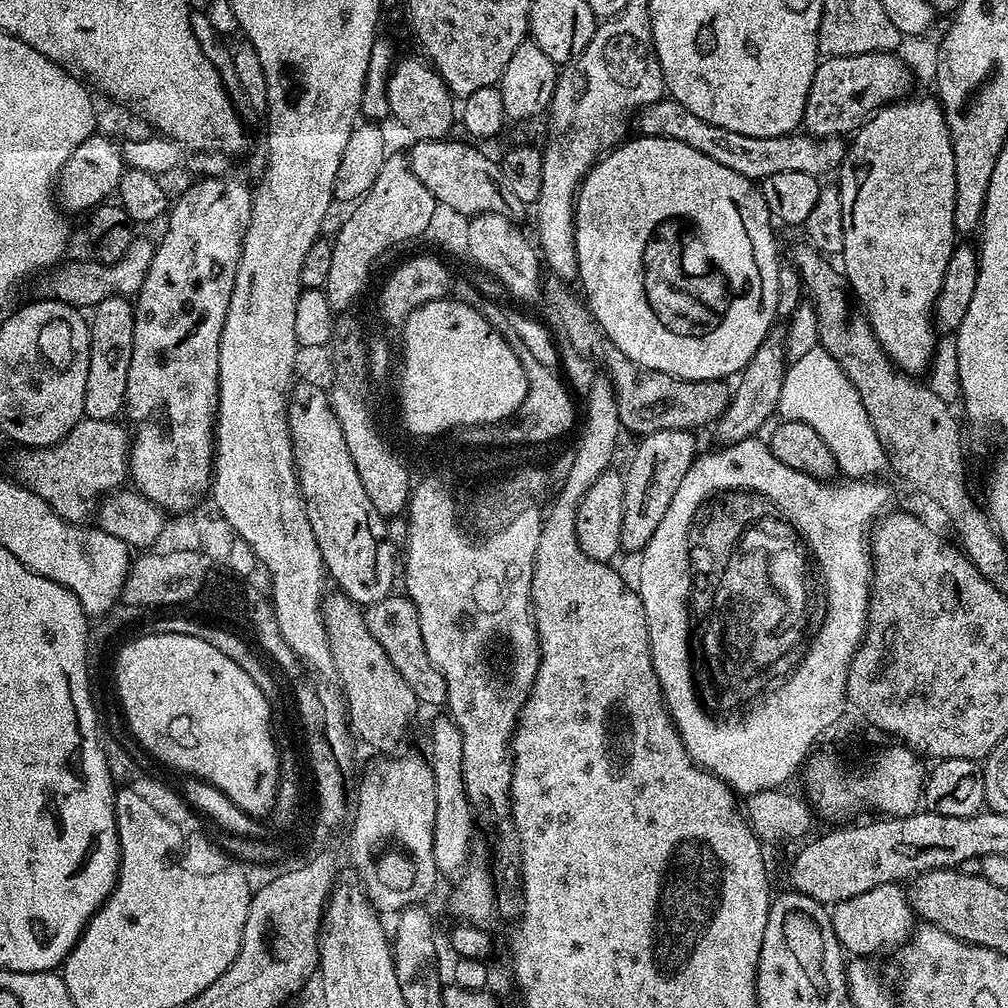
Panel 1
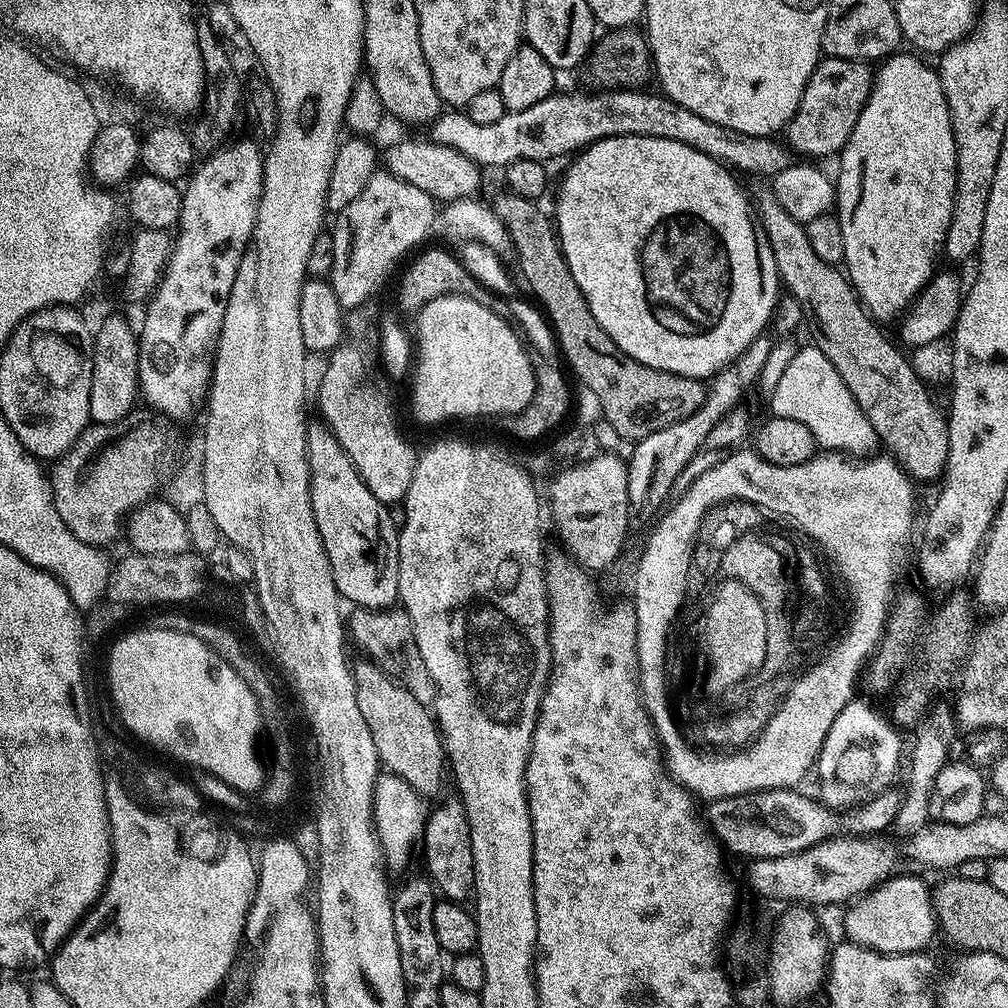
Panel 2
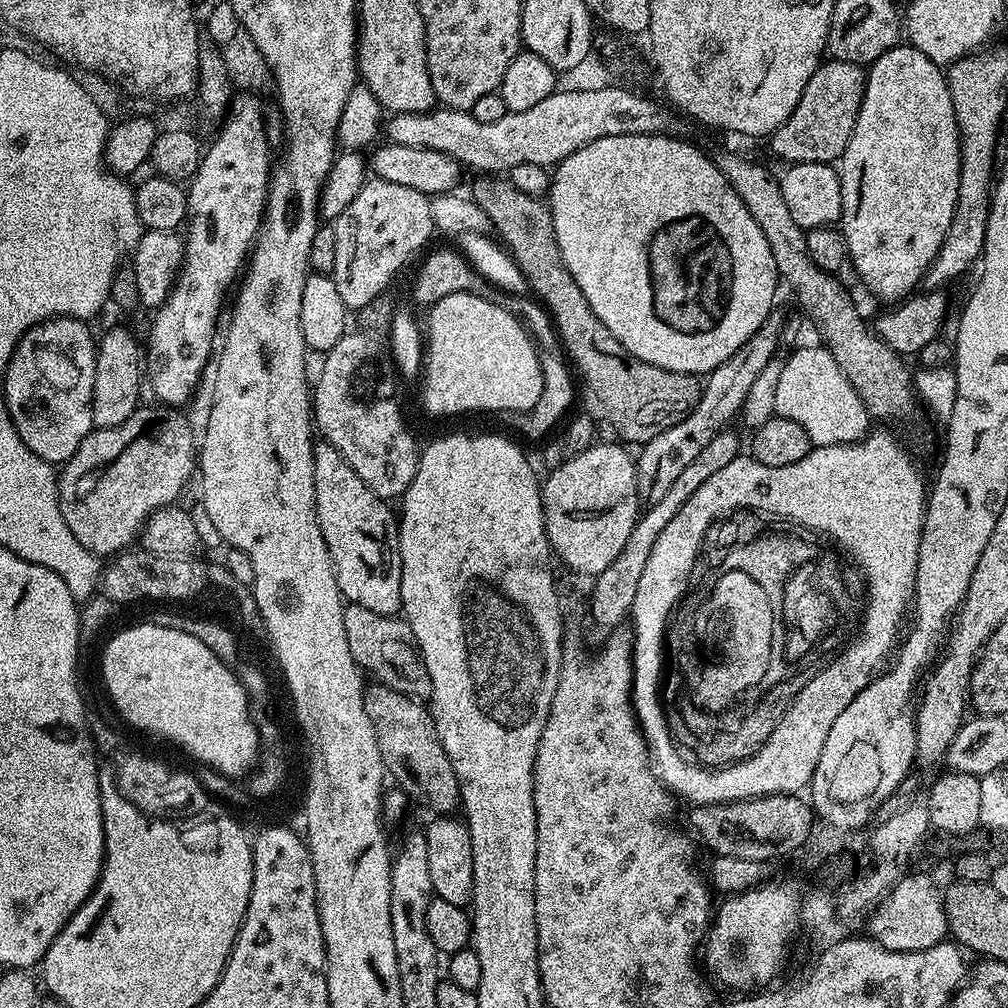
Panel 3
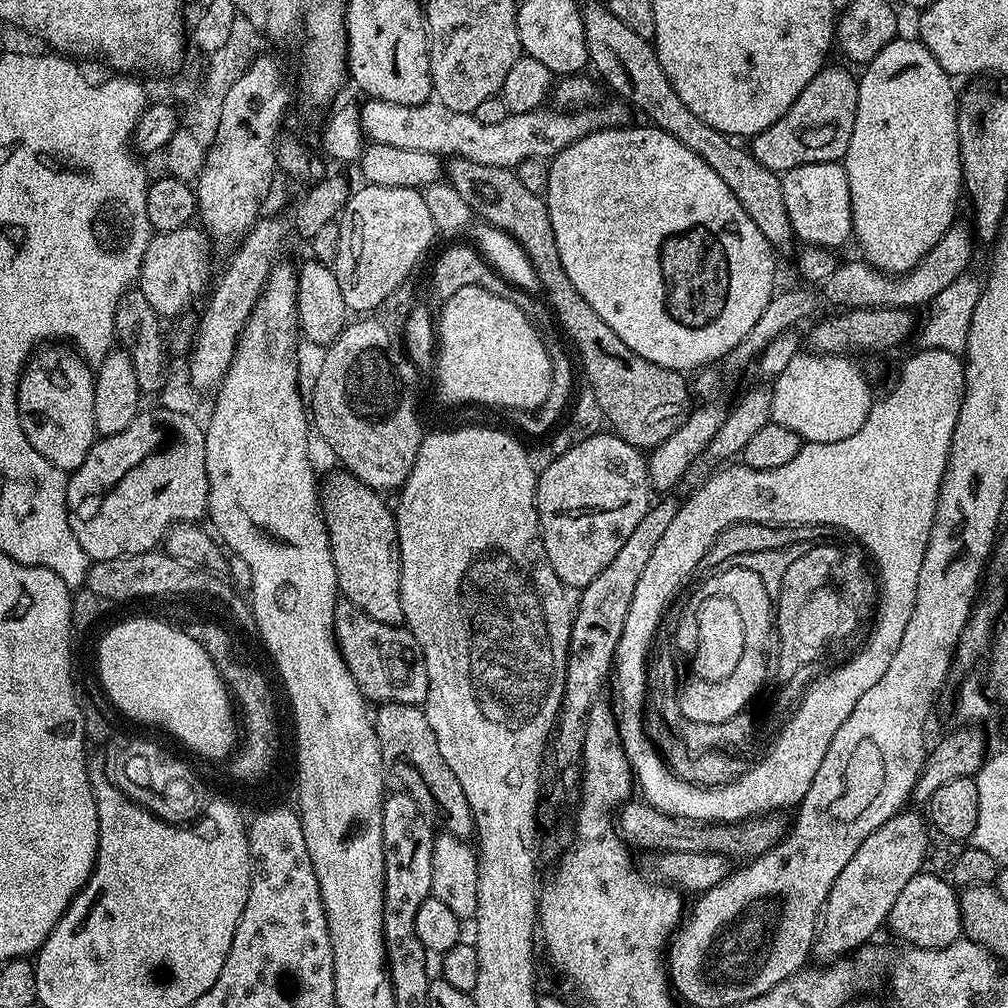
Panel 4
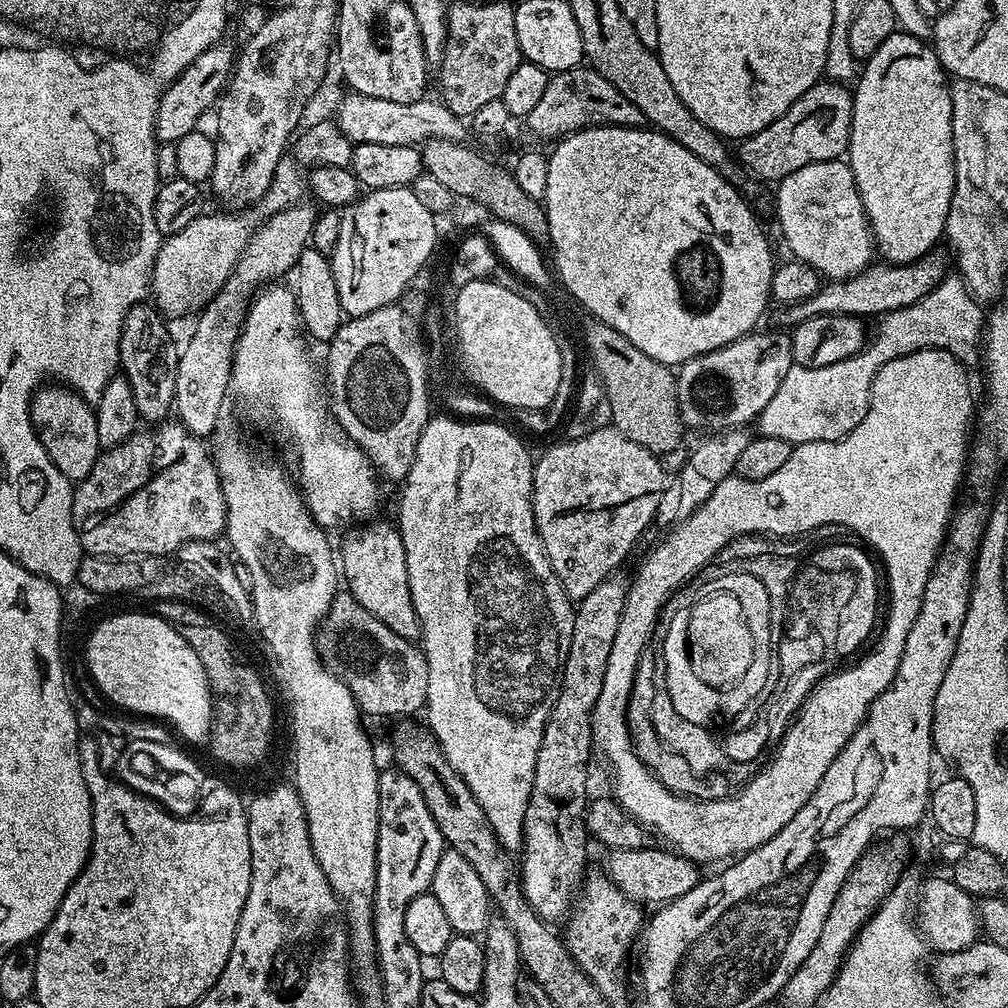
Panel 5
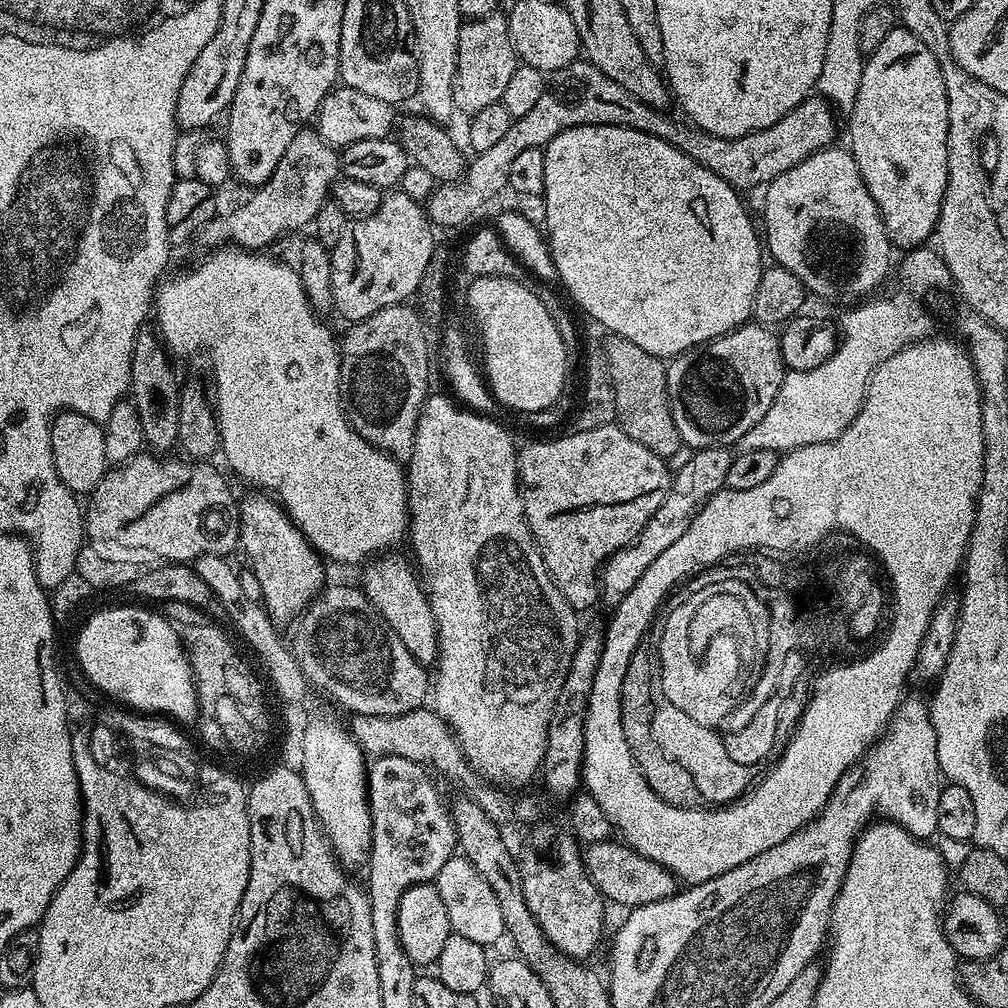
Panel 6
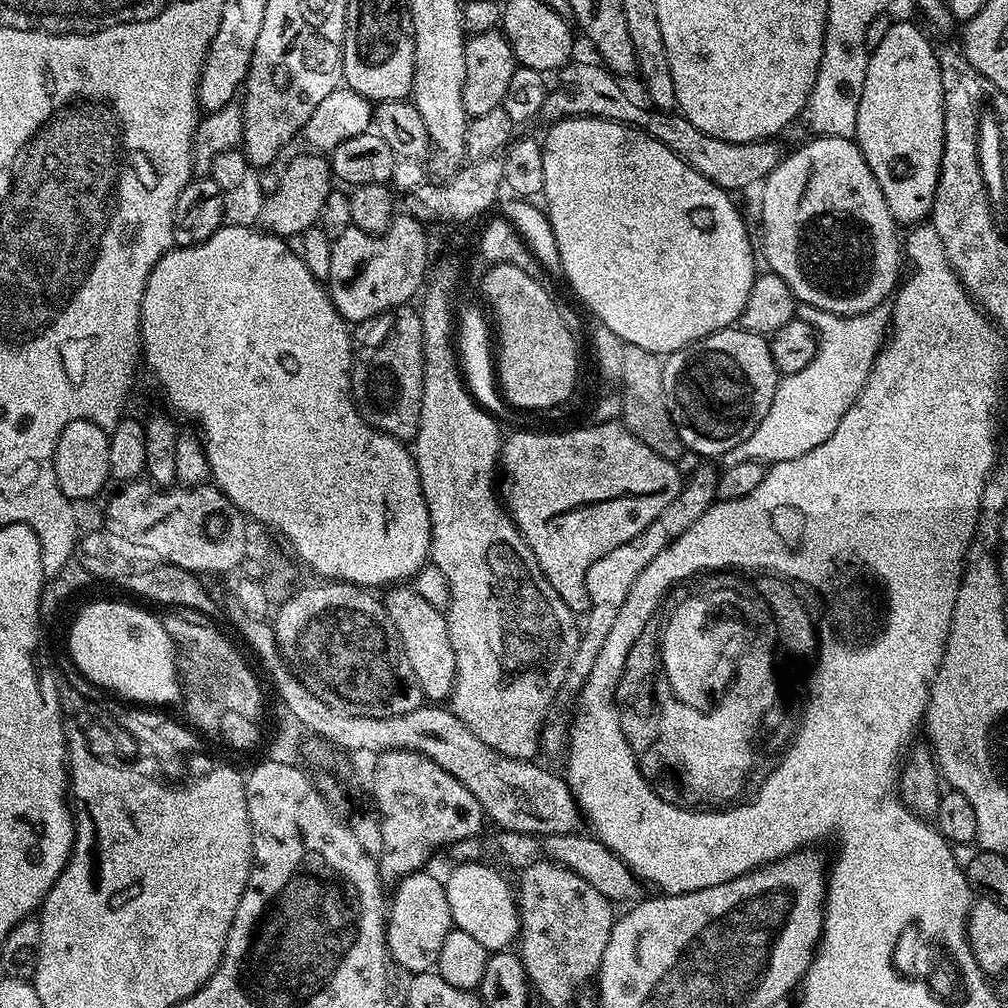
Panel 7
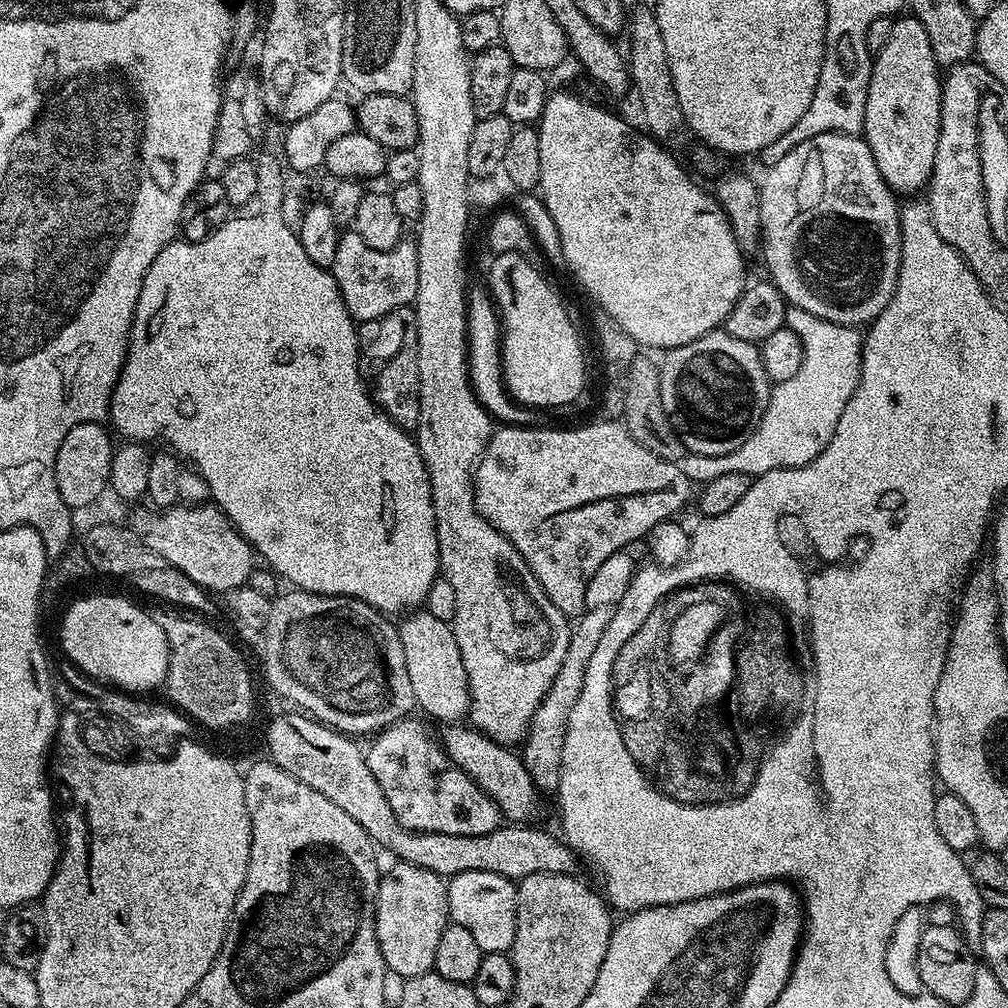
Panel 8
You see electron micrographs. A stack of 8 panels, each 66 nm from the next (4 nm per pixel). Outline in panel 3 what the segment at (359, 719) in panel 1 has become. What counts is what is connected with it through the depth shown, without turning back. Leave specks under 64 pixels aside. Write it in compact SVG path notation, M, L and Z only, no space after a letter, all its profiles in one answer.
M379 682L369 683L364 693L366 718L370 718L370 726L374 726L374 734L378 738L378 750L382 754L385 769L390 773L391 779L393 776L401 784L397 785L413 801L421 800L432 811L432 814L448 814L453 811L452 807L460 804L460 782L456 778L456 771L452 768L452 763L442 742L438 738L431 711L425 705L423 708L420 704L423 703L417 702L411 695L401 691L399 687L388 688Z

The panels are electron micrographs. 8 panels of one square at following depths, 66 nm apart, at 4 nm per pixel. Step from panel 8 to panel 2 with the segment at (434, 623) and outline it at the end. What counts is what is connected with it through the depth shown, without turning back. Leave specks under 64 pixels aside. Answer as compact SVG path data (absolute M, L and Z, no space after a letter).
M323 422L309 423L308 431L308 489L314 510L314 522L318 522L318 534L322 538L322 546L326 558L330 562L330 570L334 578L336 591L340 593L349 605L369 610L383 610L393 607L397 603L398 590L398 562L400 551L398 542L400 533L397 521L392 521L389 509L362 482L354 462L346 454L346 450L334 438L334 434Z

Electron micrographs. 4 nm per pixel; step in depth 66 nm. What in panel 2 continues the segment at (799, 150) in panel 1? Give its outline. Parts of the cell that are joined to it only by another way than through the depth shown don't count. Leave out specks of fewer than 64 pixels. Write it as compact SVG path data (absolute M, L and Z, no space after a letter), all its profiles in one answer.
M606 90L602 96L559 96L559 94L553 94L535 106L530 106L530 110L505 112L502 118L498 118L498 122L494 122L494 126L478 126L469 118L467 111L448 110L431 125L430 136L436 143L445 144L466 154L466 158L470 158L481 166L487 166L487 164L507 166L518 158L551 162L555 156L583 150L593 144L595 140L602 140L606 136L649 136L650 138L666 138L670 142L682 142L686 146L720 161L721 164L737 173L749 172L752 176L765 176L765 178L777 176L782 170L786 170L794 163L793 149L787 143L781 142L779 144L779 139L771 136L742 134L738 130L718 126L718 122L706 122L706 118L694 114L694 110L686 110L686 106L674 102L669 96L663 95L659 91L656 91L657 93L640 91L644 90Z

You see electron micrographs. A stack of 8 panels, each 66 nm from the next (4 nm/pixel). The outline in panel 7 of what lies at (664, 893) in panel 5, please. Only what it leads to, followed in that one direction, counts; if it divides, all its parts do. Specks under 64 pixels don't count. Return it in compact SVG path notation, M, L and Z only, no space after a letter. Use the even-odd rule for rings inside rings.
M503 830L497 831L495 834L497 835L496 840L489 842L489 850L496 852L497 858L502 863L509 864L510 867L516 868L515 870L523 870L528 864L541 859L543 853L547 859L578 874L578 878L586 878L586 882L590 882L590 886L594 886L594 890L598 890L598 894L602 894L613 905L628 906L639 901L645 895L645 885L640 877L635 876L624 865L623 860L619 860L605 844L600 843L593 835L580 836L581 833L575 831L570 834L554 834L541 839L539 836L527 836ZM540 848L544 852L540 852Z

